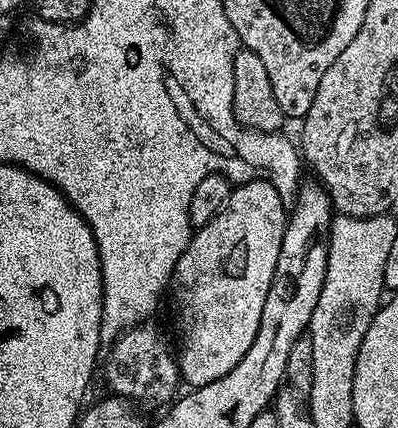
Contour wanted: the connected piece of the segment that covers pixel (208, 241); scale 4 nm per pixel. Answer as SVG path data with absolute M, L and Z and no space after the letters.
M254 179L251 183L237 184L218 215L191 234L188 249L176 261L172 280L174 303L178 306L178 331L182 334L176 358L181 382L187 388L209 387L216 377L224 377L224 373L236 369L240 357L252 349L256 329L260 329L260 313L264 313L264 301L268 301L268 289L276 273L287 222L288 207L280 193L266 180Z

